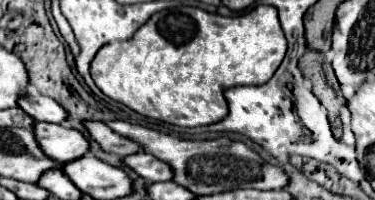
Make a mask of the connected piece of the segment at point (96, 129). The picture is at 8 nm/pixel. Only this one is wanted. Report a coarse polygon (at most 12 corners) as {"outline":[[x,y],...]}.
{"outline":[[87,121],[89,135],[109,153],[143,151],[101,121]]}

